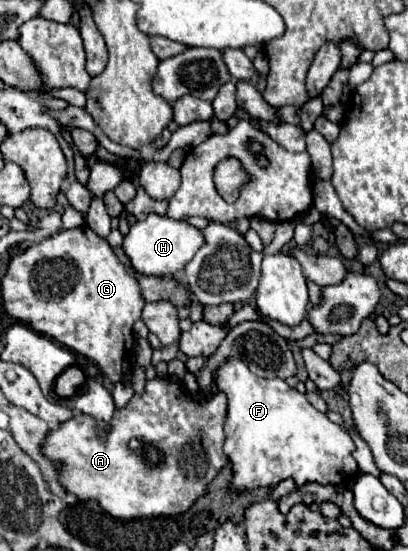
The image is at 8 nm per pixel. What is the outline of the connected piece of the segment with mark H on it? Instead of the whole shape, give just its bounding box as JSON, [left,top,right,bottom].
[122,214,204,276]

